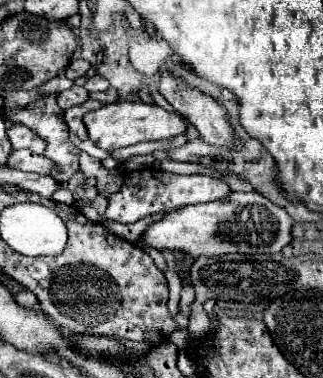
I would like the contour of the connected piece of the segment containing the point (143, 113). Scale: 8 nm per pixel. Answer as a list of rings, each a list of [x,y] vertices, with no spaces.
[[[118,100],[112,104],[102,106],[100,110],[94,110],[84,116],[84,124],[88,128],[90,140],[100,146],[102,150],[116,150],[124,146],[132,146],[144,140],[164,140],[164,138],[174,138],[178,134],[186,132],[188,120],[180,116],[178,112],[166,112],[164,108],[156,104],[146,104],[142,100],[128,102],[128,100]]]

